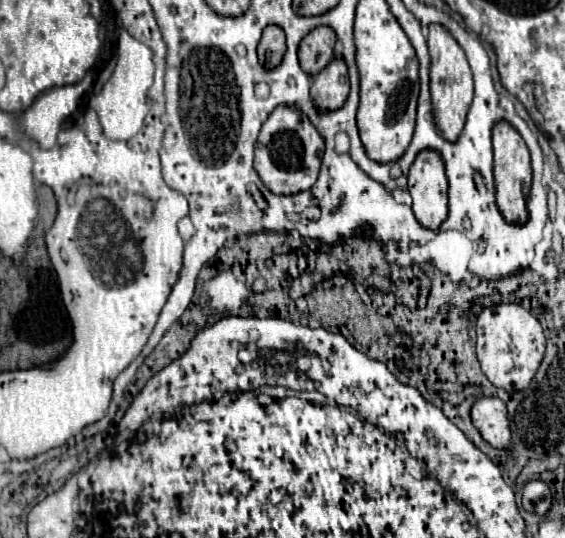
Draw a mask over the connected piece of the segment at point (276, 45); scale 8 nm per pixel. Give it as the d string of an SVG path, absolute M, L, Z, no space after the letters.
M267 26L265 32L263 32L263 38L257 46L259 62L267 70L273 70L281 64L283 54L285 54L285 34L283 34L283 30L277 28L277 26Z

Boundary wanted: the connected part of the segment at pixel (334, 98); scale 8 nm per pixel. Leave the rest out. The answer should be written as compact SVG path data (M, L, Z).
M343 60L331 62L321 70L311 84L311 98L317 110L339 110L349 96L349 74Z

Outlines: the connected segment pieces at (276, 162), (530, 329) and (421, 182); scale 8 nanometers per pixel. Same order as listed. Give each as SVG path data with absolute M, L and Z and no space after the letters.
M277 106L269 114L267 122L263 124L257 142L261 146L265 146L265 150L269 152L267 162L271 164L271 168L255 168L255 170L257 170L259 178L263 180L263 184L273 194L289 196L289 194L309 190L315 184L319 166L321 166L321 156L325 150L325 142L305 114L301 114L293 106Z
M497 304L477 318L477 358L481 370L497 388L523 390L531 384L545 352L545 336L537 318L521 304Z
M421 152L409 170L411 208L417 222L437 230L447 218L447 178L443 160L437 152Z

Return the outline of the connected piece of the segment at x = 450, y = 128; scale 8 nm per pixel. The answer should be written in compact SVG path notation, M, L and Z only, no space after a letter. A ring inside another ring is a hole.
M431 24L427 42L429 42L429 54L431 54L431 68L429 68L431 84L429 86L431 86L431 102L433 102L433 120L435 120L437 132L447 142L455 142L465 126L465 116L473 98L471 68L467 64L465 52L443 26Z

